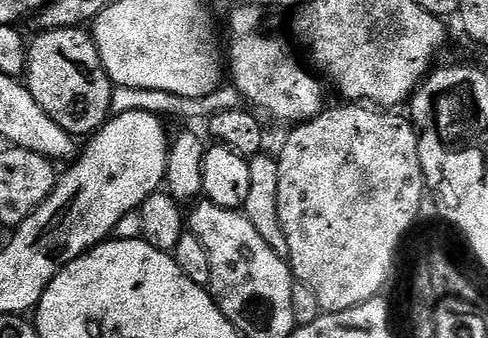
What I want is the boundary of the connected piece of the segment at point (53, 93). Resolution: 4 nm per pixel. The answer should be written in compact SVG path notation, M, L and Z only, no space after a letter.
M84 28L45 30L37 35L28 46L28 90L34 100L38 100L42 112L66 128L66 132L74 136L95 134L113 113L114 91L114 83L102 64L95 37Z

